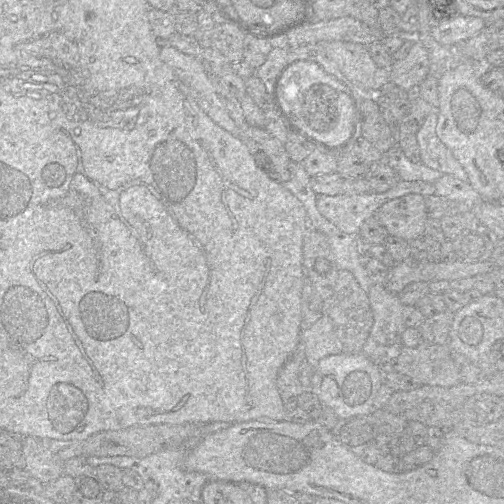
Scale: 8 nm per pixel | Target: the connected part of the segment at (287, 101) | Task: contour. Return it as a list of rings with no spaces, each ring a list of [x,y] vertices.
[[[297,60],[283,69],[283,75],[278,84],[278,97],[282,108],[294,124],[304,130],[307,124],[302,118],[302,105],[309,89],[314,84],[325,84],[346,93],[351,99],[351,90],[357,88],[347,79],[340,81],[323,70],[316,62],[309,60]]]

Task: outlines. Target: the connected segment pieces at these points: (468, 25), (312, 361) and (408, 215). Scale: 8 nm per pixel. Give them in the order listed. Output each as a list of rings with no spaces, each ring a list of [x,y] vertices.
[[[452,14],[449,19],[436,18],[436,21],[432,22],[432,36],[442,45],[454,47],[457,43],[475,36],[487,26],[487,23],[479,17]]]
[[[322,316],[312,325],[304,325],[301,345],[306,361],[314,369],[321,359],[343,353],[342,344],[336,335],[333,323],[327,316]]]
[[[407,194],[384,203],[375,217],[390,236],[413,241],[425,234],[428,220],[425,196]]]

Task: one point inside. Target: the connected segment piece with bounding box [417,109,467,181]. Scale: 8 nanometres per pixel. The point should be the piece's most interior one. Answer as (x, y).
(434, 153)

